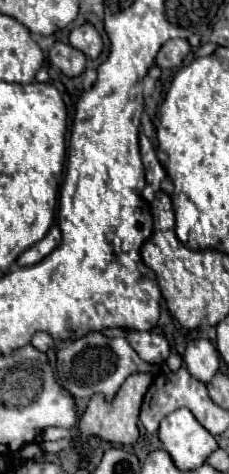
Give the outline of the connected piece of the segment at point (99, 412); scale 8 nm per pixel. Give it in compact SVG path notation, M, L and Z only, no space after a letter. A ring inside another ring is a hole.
M133 373L125 379L125 383L119 387L119 391L115 393L113 401L109 403L105 399L105 395L93 395L83 417L81 417L81 435L79 439L89 439L89 437L101 437L113 443L121 443L121 445L133 445L139 437L139 429L137 429L137 417L139 417L139 409L141 409L141 401L143 395L147 391L147 387L151 385L153 373Z

